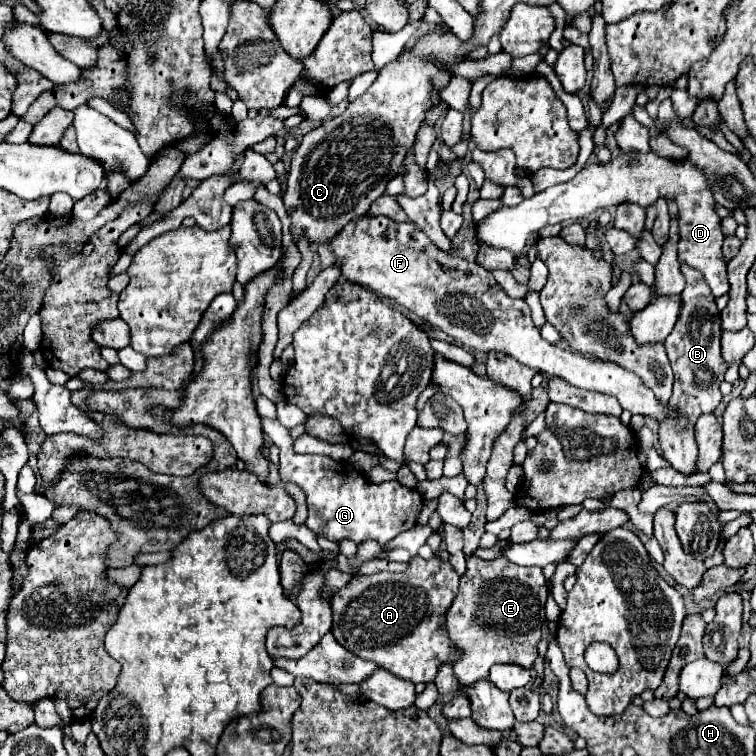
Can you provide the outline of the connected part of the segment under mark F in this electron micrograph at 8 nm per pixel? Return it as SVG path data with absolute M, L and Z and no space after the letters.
M361 216L351 226L343 228L329 246L337 254L337 262L343 264L341 270L349 282L361 284L367 290L377 292L379 298L405 306L431 326L449 334L455 344L471 348L471 352L509 354L517 362L547 376L559 376L577 388L611 394L633 414L653 416L659 422L671 414L671 410L661 406L655 400L655 394L633 372L611 362L563 350L543 340L531 322L531 310L523 298L509 298L489 270L439 250L411 222L397 224L383 216Z

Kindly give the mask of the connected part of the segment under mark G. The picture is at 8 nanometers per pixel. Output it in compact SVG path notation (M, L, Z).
M261 418L263 432L271 438L271 442L279 448L279 476L283 482L297 482L301 490L307 496L309 506L309 518L307 526L315 534L327 536L331 542L337 542L341 538L349 538L355 544L361 544L363 540L377 540L381 544L389 542L397 534L409 530L417 522L417 514L421 512L423 498L417 490L405 488L399 482L381 482L373 484L367 480L365 474L355 470L349 462L337 462L329 456L321 454L297 454L293 452L293 440L289 436L289 430L279 422L271 418Z

